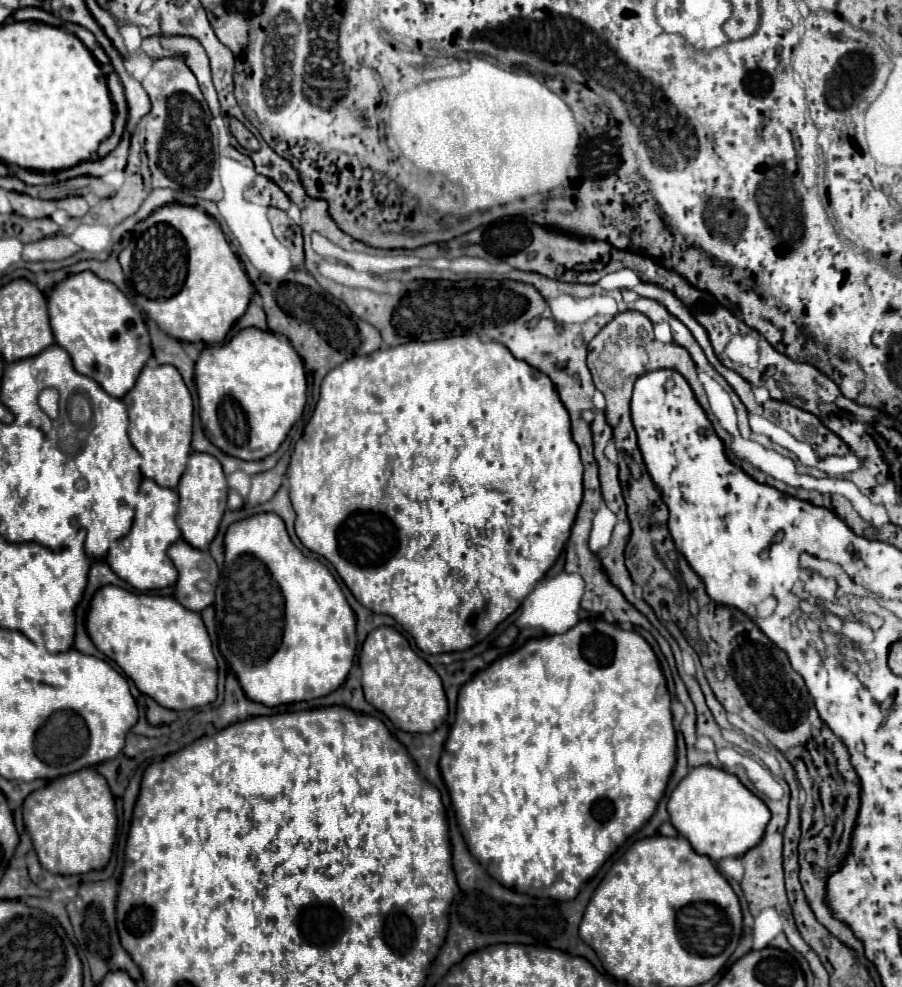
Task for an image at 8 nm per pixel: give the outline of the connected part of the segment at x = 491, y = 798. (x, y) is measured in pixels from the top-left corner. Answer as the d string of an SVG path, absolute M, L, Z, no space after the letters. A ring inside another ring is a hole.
M581 620L577 626L565 634L551 634L541 638L529 638L515 652L497 658L485 670L479 670L469 682L459 690L455 724L445 740L445 748L439 760L441 776L449 788L451 804L459 822L459 830L467 842L469 852L475 860L489 872L491 878L509 886L511 890L547 896L555 900L573 900L581 888L603 862L637 832L657 810L657 804L667 788L667 780L675 766L675 730L671 716L671 698L667 690L665 676L651 646L637 634L619 630L617 626L603 622L593 624Z

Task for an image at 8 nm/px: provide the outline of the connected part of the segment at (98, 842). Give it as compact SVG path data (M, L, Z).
M81 768L55 778L47 786L31 792L23 804L23 820L41 866L53 874L99 870L111 858L117 830L115 798L107 780L93 768Z

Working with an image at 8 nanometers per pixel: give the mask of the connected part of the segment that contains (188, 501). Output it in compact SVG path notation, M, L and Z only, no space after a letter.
M193 452L189 456L187 468L179 480L177 494L179 494L177 526L179 526L185 542L189 542L193 548L207 550L209 542L217 534L221 516L227 508L227 482L225 482L225 474L223 474L223 468L217 462L217 458L213 458L211 454Z

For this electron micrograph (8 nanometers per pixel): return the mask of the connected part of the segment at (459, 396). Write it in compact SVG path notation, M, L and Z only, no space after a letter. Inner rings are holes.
M477 336L443 338L441 342L407 342L395 348L381 348L361 358L351 358L333 368L323 378L317 408L305 426L303 438L295 444L287 478L291 504L297 512L295 534L303 546L327 558L351 594L365 608L393 616L427 654L471 648L487 638L499 622L519 608L525 594L533 590L535 582L545 576L561 554L583 496L583 466L579 450L571 438L569 414L551 380L527 362L513 358L503 344L481 342ZM505 458L509 458L509 466L517 470L517 494L521 494L521 498L517 498L517 526L513 526L513 534L509 534L509 546L505 546Z

